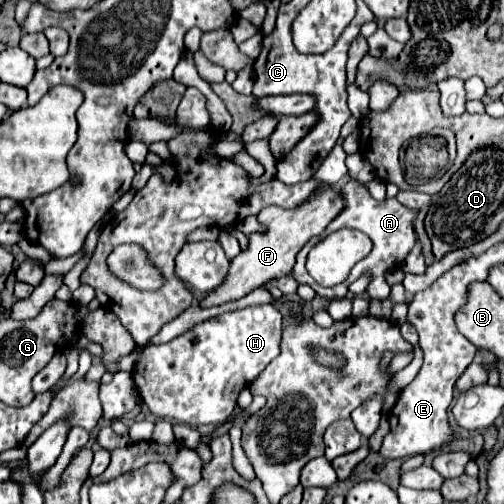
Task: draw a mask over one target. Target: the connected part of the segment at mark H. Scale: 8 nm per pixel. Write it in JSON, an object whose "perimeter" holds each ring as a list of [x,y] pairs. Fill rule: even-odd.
{"perimeter":[[[253,305],[207,319],[165,345],[147,347],[133,369],[135,387],[153,415],[187,425],[223,423],[239,393],[279,355],[281,321],[269,321],[269,305]]]}

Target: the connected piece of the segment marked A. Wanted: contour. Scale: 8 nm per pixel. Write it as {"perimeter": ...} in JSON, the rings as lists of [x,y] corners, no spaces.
{"perimeter":[[[349,179],[349,181],[339,189],[339,195],[341,195],[341,199],[343,199],[343,209],[341,209],[341,213],[327,225],[325,235],[329,235],[329,233],[333,233],[333,231],[337,231],[337,229],[341,229],[341,227],[359,229],[359,231],[363,231],[363,233],[373,241],[371,253],[369,253],[365,259],[361,259],[361,261],[357,262],[357,265],[354,265],[351,269],[349,279],[345,279],[345,281],[339,283],[337,287],[321,287],[321,285],[317,285],[317,281],[315,281],[313,277],[309,277],[309,273],[305,271],[307,253],[309,253],[311,247],[315,247],[315,243],[319,241],[319,237],[313,237],[313,239],[297,253],[297,263],[295,263],[291,275],[293,275],[299,283],[311,285],[311,287],[317,291],[317,295],[323,297],[323,299],[333,299],[333,297],[335,297],[335,299],[341,299],[341,297],[345,297],[349,283],[353,283],[355,279],[359,279],[359,277],[363,277],[363,275],[369,275],[371,281],[369,281],[369,285],[367,285],[367,289],[365,289],[365,295],[369,295],[371,299],[389,299],[389,285],[387,285],[387,281],[385,281],[385,273],[387,273],[389,269],[401,267],[403,261],[405,261],[405,257],[407,257],[409,251],[413,249],[415,239],[417,239],[417,237],[415,237],[415,229],[413,229],[413,219],[417,217],[419,211],[401,205],[395,197],[385,199],[385,201],[377,201],[377,199],[373,199],[373,197],[367,193],[367,189],[363,189],[363,185],[361,185],[359,181],[355,181],[355,179]]]}

